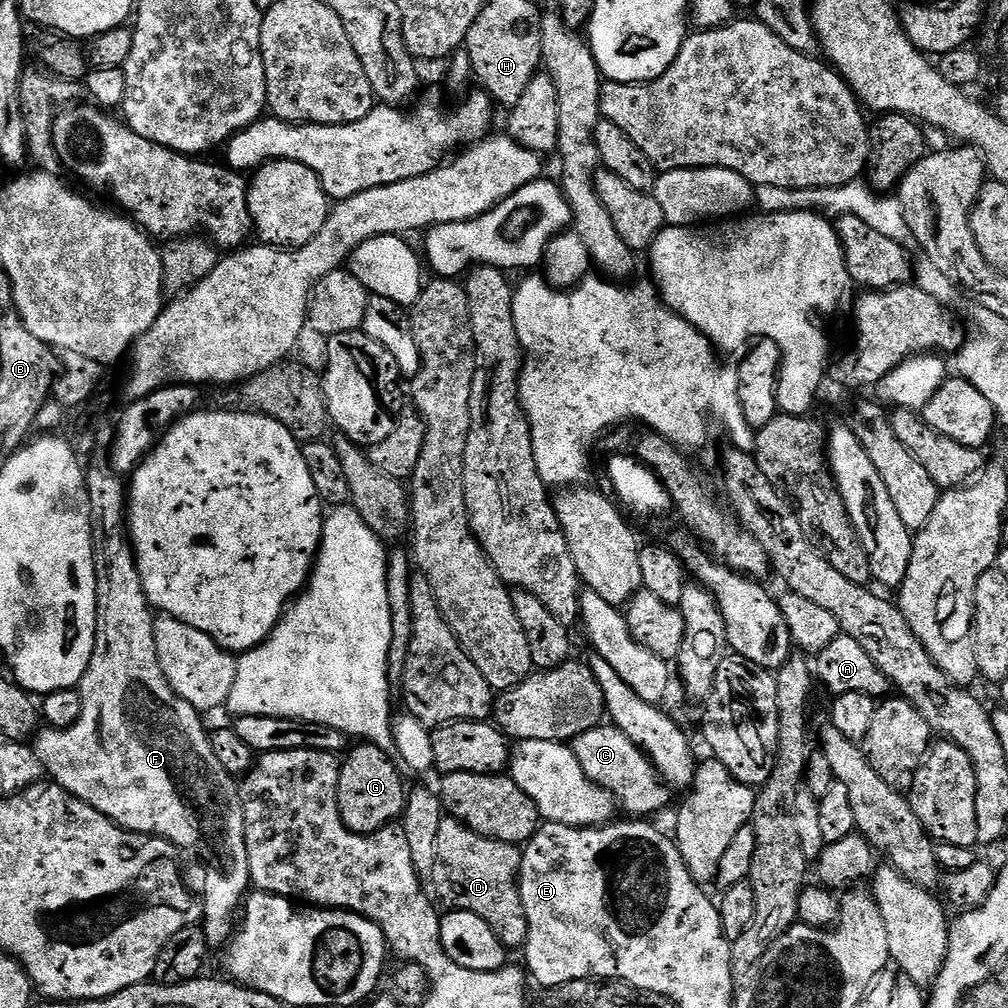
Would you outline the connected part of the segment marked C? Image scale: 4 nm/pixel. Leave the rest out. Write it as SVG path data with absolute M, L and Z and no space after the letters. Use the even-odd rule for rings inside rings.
M611 726L591 728L586 734L577 736L571 741L572 752L581 763L586 778L612 796L615 803L625 808L632 818L652 818L655 812L660 812L668 804L670 789L660 778L652 761L640 749L630 742L624 734Z

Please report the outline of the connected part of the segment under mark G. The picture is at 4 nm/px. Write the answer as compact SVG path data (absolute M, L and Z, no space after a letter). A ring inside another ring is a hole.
M360 742L343 757L340 765L340 777L338 778L338 810L345 826L359 836L369 836L378 830L395 825L404 815L406 803L406 787L400 777L397 761L388 757L389 753L377 744Z

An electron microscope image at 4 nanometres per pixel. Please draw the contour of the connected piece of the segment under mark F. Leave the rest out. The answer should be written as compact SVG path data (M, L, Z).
M111 467L87 469L88 493L90 494L90 526L92 527L92 553L94 554L94 574L96 575L96 641L90 658L88 675L82 681L82 714L78 714L78 722L74 722L68 728L45 727L37 731L34 737L36 757L42 762L45 773L61 788L65 788L71 796L76 796L82 802L89 804L94 810L98 810L107 820L113 820L129 832L141 832L143 836L159 836L161 840L168 840L177 848L193 852L201 856L208 864L213 864L224 875L224 888L208 888L202 895L202 927L209 945L221 946L229 943L234 932L234 921L241 911L242 905L250 891L252 879L250 878L250 862L246 854L246 830L244 829L244 815L240 805L240 790L237 781L222 770L218 758L214 758L212 741L209 729L204 729L201 713L197 712L190 702L186 702L166 682L166 674L162 674L162 666L158 662L158 654L154 646L154 619L153 609L148 603L142 578L136 569L136 554L132 550L129 533L126 531L126 484L121 477L112 471Z

